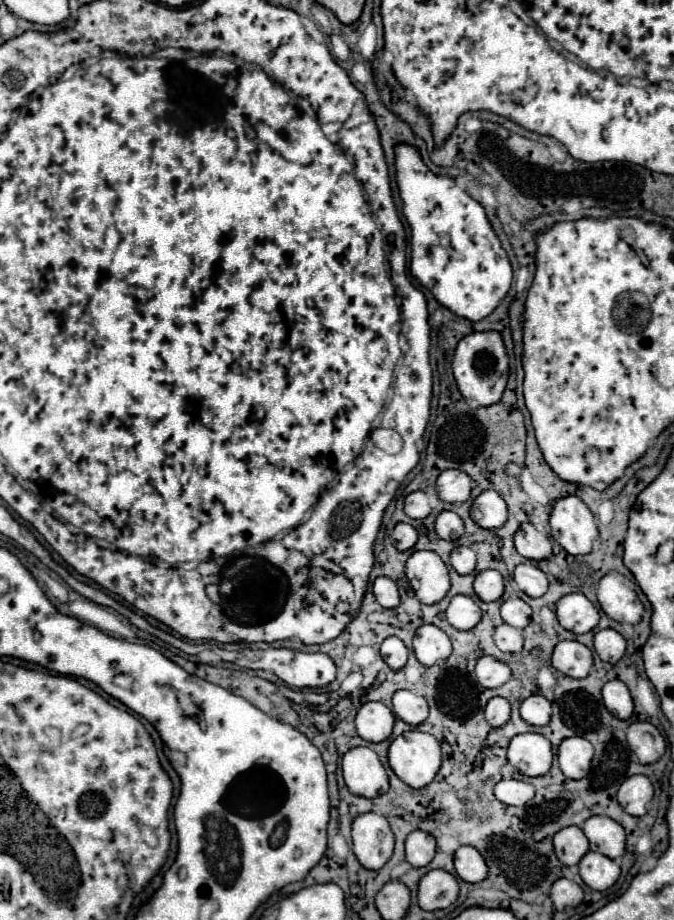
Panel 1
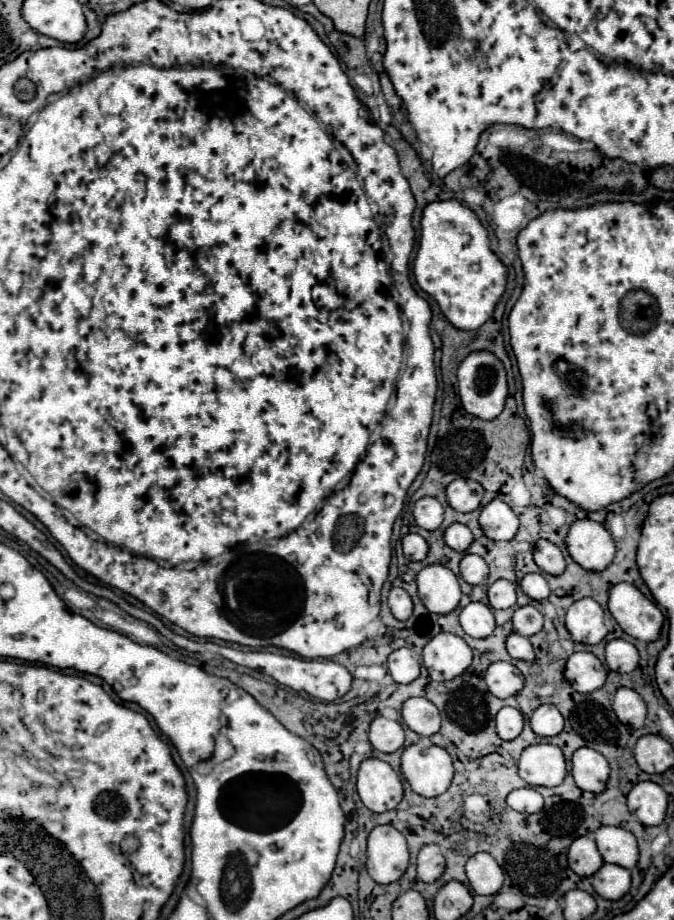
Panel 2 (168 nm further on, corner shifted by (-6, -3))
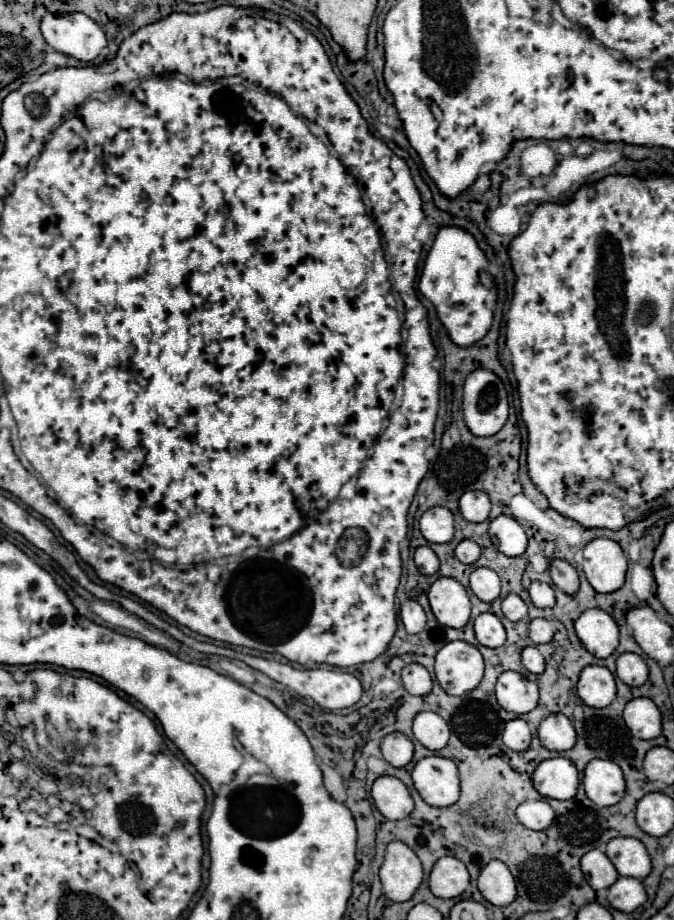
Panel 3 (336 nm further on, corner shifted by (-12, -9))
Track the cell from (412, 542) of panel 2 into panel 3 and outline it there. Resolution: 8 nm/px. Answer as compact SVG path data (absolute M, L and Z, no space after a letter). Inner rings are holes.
M417 547L413 559L415 559L419 573L423 573L423 575L433 575L439 569L439 559L433 553L433 549L429 549L429 547Z

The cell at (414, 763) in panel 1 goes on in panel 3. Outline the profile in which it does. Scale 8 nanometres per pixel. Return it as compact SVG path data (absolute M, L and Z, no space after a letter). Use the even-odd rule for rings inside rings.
M439 755L423 757L411 775L415 789L429 805L449 807L459 799L459 771L451 759Z

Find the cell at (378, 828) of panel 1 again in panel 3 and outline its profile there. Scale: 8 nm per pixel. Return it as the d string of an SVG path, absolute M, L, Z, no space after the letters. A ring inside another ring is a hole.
M391 841L385 851L385 861L379 869L383 893L391 901L407 901L417 891L423 879L423 867L415 851L403 841Z

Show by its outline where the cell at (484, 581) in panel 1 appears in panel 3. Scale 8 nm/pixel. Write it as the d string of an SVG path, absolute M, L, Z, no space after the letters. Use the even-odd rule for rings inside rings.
M509 593L503 603L501 603L501 609L503 609L503 615L509 619L509 621L521 621L527 617L527 605L523 603L523 599L515 593Z

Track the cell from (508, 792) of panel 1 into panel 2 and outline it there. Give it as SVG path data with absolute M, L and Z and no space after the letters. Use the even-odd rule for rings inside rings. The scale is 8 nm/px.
M533 787L515 789L507 797L507 805L519 813L537 813L543 807L543 797Z

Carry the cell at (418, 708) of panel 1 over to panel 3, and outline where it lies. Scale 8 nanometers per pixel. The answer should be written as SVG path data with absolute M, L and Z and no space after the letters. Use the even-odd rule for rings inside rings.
M419 711L413 719L413 735L427 749L439 751L447 745L451 731L441 715L433 711Z

